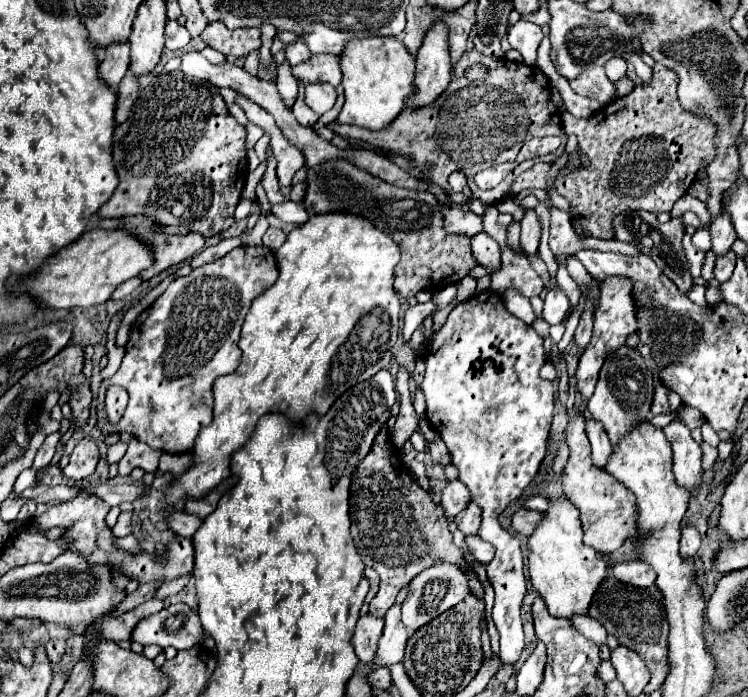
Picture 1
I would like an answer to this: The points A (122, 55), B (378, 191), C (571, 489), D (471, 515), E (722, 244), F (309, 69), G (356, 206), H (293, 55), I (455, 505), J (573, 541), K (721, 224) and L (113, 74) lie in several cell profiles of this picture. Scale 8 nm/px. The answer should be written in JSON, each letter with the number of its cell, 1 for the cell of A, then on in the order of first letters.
{"A":1,"B":2,"C":3,"D":4,"E":5,"F":6,"G":2,"H":7,"I":8,"J":9,"K":5,"L":1}

